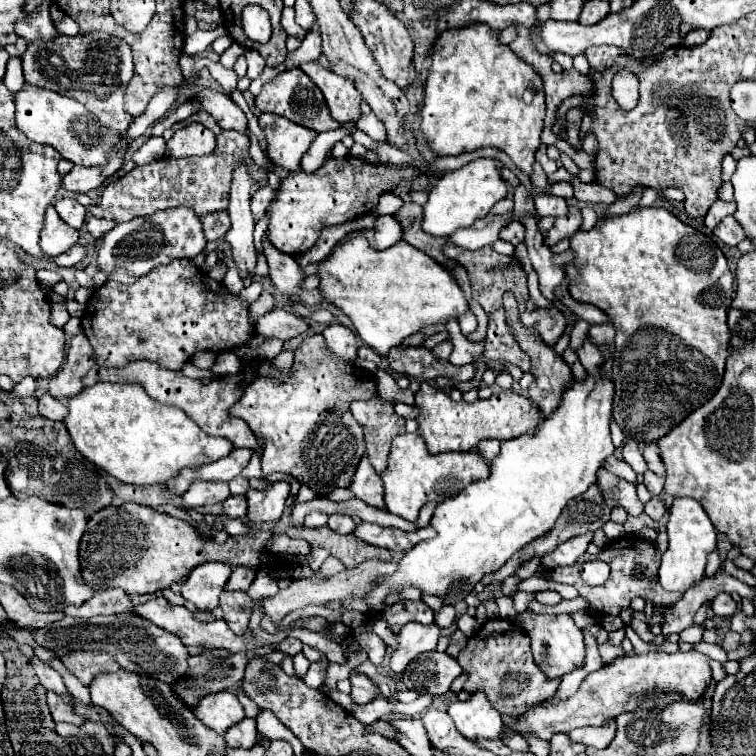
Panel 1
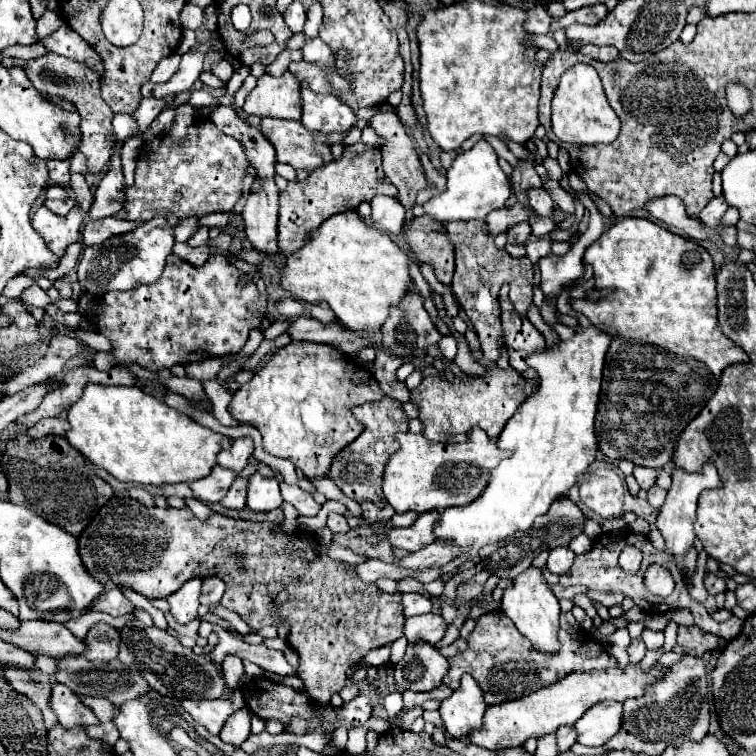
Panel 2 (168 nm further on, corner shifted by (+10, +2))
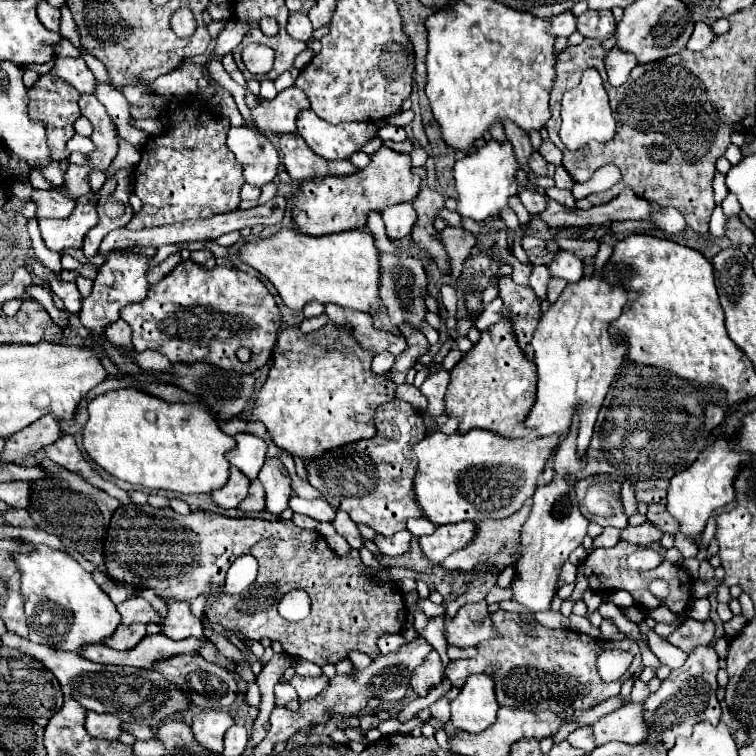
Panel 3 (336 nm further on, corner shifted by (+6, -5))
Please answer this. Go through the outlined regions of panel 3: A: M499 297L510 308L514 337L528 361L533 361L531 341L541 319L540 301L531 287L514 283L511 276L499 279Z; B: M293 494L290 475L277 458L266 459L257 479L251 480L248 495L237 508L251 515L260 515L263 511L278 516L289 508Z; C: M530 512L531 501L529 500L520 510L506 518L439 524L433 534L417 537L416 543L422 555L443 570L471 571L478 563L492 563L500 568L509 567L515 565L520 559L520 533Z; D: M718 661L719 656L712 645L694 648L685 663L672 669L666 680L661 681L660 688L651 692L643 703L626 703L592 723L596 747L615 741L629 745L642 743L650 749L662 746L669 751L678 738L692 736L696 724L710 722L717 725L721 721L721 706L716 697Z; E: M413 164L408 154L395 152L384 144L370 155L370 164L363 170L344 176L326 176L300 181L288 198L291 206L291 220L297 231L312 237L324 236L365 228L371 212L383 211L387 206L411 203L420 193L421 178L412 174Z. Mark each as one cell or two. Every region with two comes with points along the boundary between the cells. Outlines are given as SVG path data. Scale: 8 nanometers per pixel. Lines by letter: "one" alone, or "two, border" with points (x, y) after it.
A: one
B: two, border (257, 478), (263, 488), (265, 510)
C: two, border (475, 521), (471, 540), (458, 550), (452, 551), (438, 565)
D: two, border (643, 703), (642, 717), (647, 733), (642, 742)
E: one

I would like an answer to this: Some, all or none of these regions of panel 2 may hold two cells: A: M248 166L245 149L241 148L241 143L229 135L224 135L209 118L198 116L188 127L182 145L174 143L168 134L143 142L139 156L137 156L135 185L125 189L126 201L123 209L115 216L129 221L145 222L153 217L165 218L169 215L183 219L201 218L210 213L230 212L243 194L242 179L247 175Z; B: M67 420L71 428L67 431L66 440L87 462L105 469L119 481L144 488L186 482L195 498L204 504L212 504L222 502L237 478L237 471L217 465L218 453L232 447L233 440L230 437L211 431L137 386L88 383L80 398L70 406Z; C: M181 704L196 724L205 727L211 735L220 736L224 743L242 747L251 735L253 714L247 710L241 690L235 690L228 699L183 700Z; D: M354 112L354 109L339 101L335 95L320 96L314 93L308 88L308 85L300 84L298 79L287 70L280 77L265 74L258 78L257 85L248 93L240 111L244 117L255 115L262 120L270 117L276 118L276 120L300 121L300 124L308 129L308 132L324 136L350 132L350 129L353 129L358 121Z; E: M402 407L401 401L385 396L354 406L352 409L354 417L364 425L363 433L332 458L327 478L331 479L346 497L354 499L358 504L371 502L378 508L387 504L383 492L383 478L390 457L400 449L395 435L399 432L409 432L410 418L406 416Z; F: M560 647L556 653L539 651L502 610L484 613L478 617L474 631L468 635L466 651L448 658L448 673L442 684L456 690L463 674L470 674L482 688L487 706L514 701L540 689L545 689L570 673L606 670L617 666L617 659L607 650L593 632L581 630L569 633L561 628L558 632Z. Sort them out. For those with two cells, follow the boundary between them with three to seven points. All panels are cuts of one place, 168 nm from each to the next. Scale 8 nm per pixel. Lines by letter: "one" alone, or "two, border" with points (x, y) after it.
A: one
B: two, border (216, 465), (206, 476), (197, 478), (189, 484)
C: two, border (245, 707), (238, 708), (223, 723), (219, 730), (219, 735)
D: two, border (301, 84), (299, 89), (300, 120)
E: one
F: one

